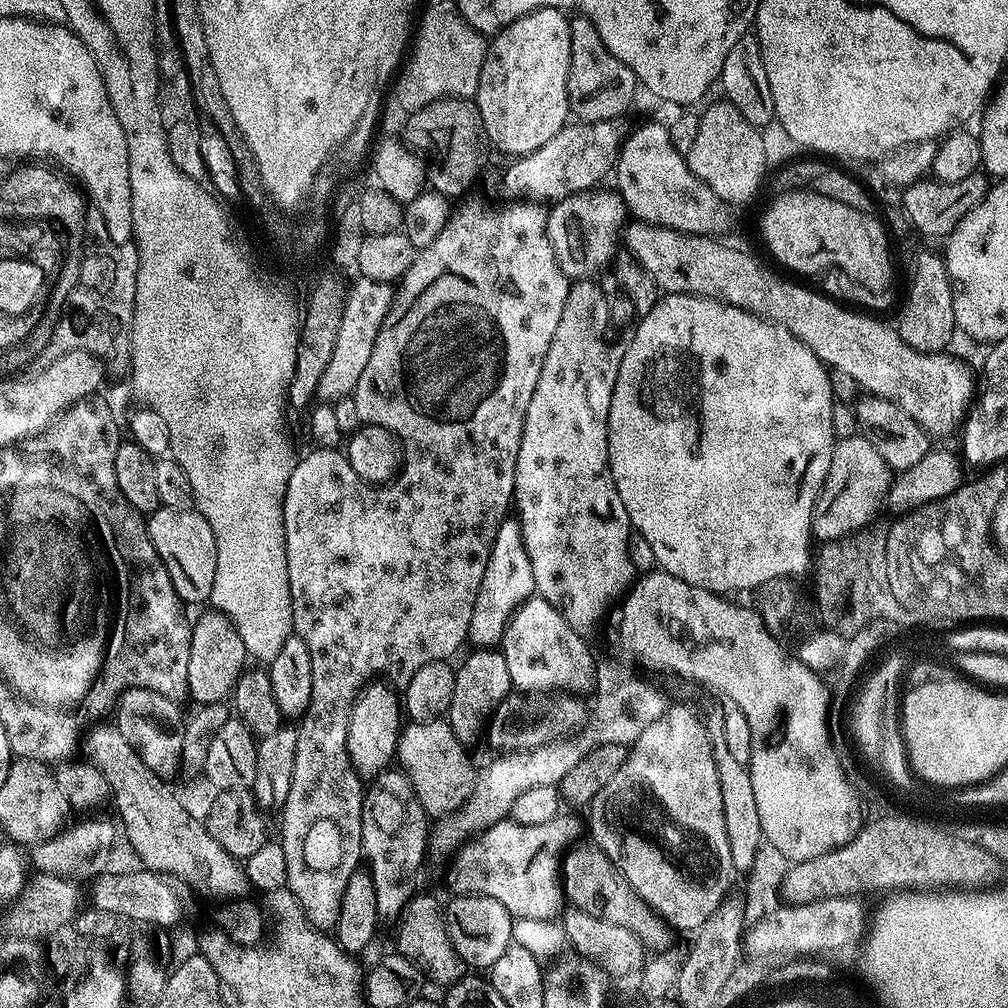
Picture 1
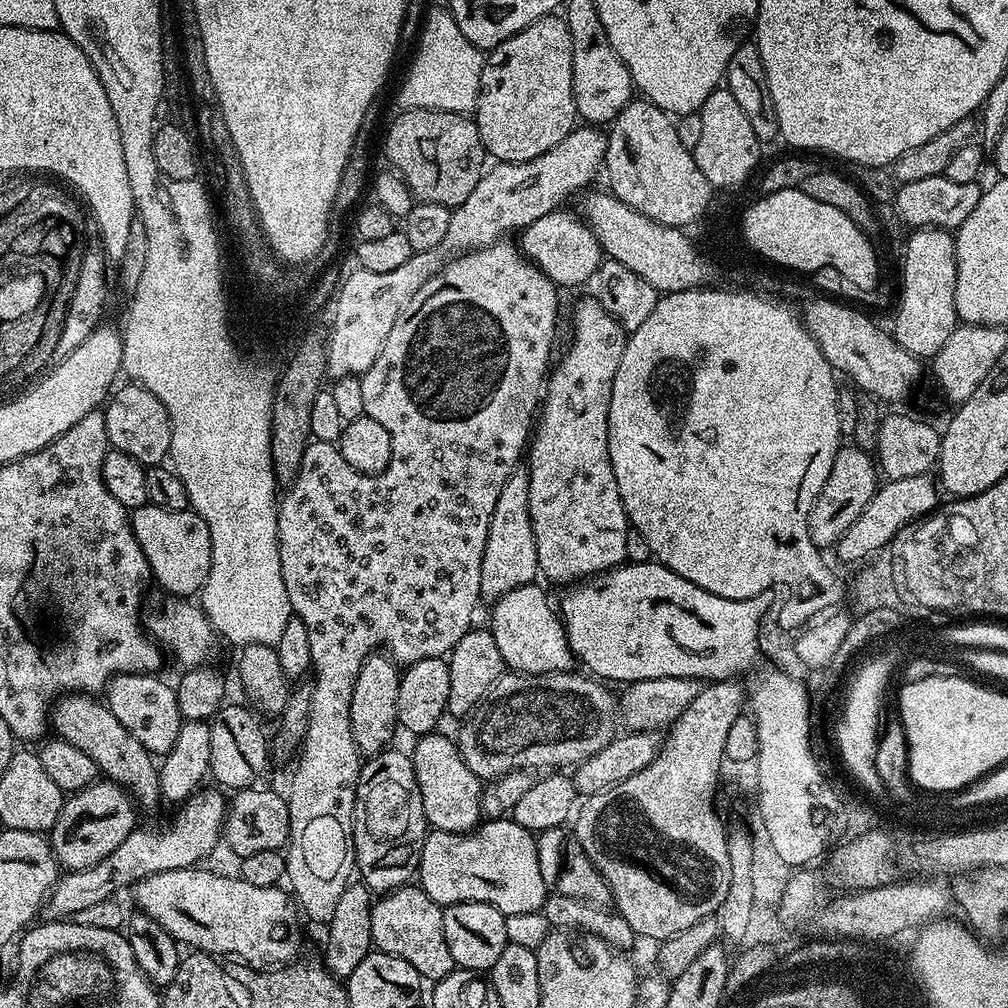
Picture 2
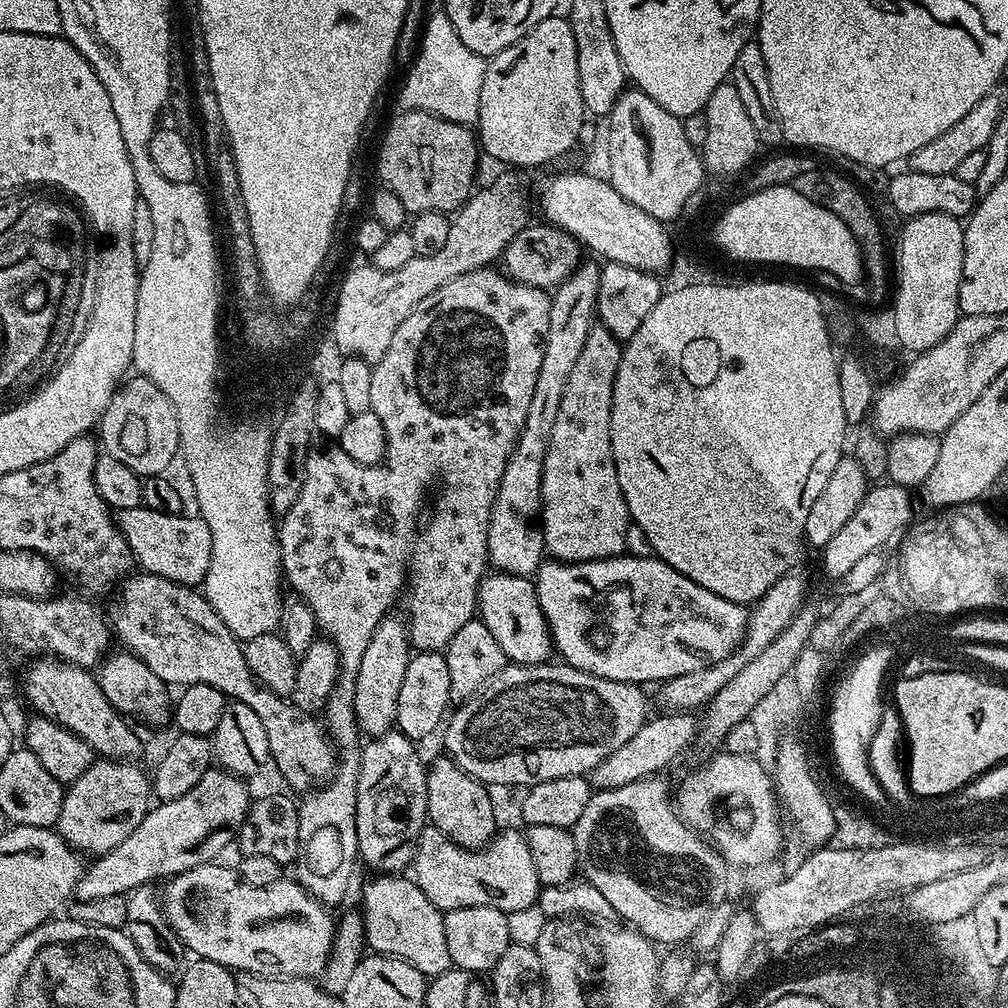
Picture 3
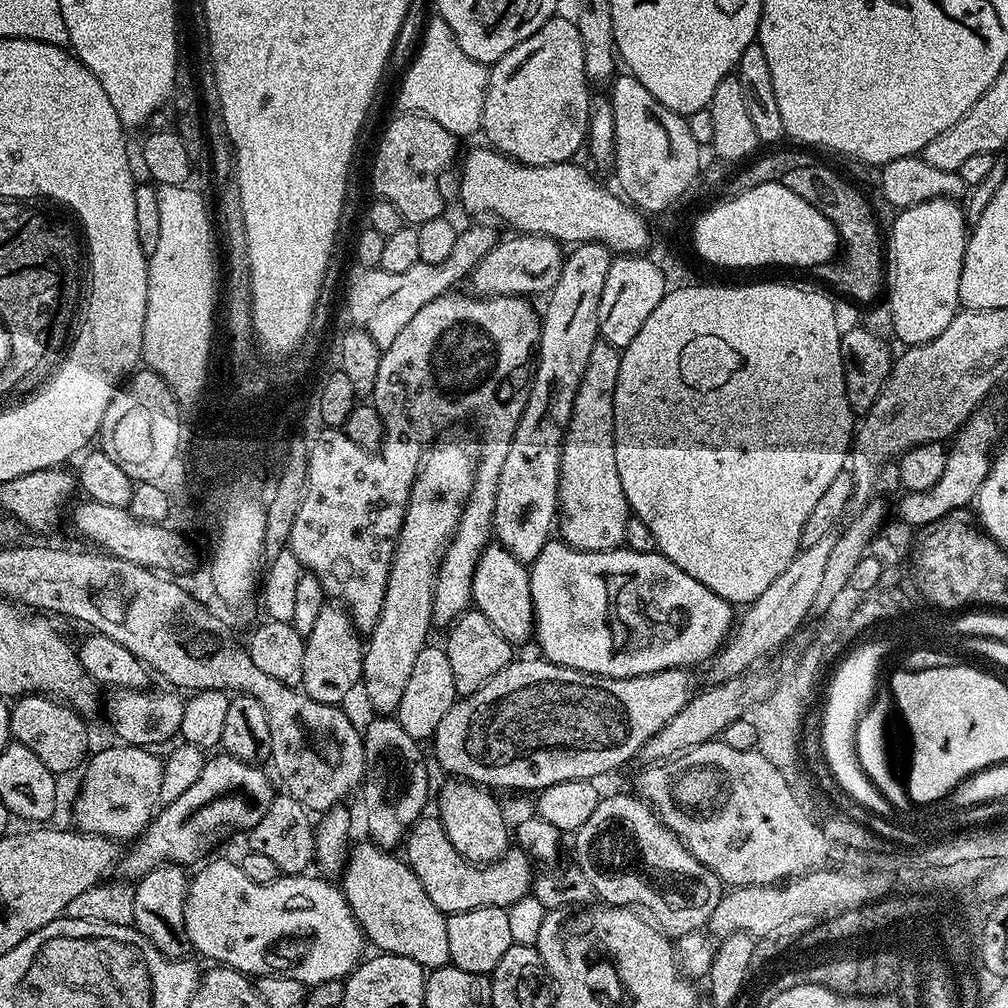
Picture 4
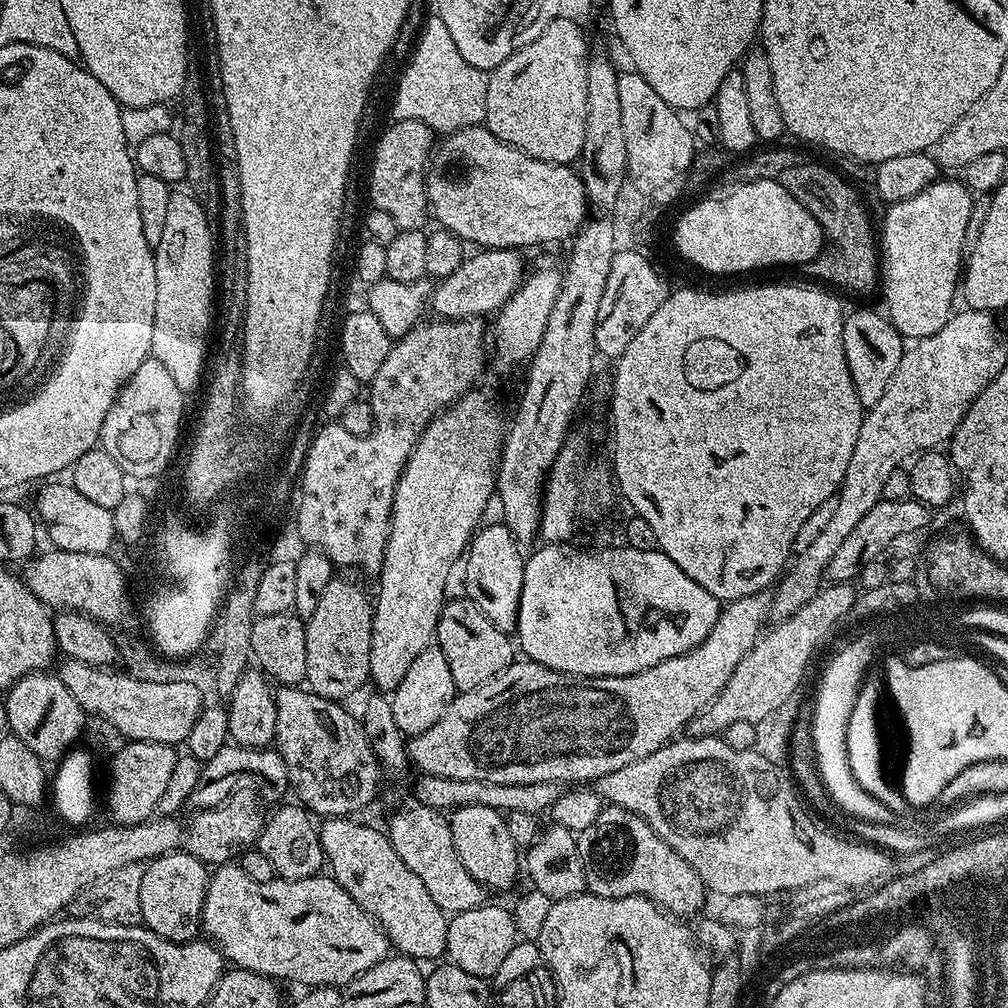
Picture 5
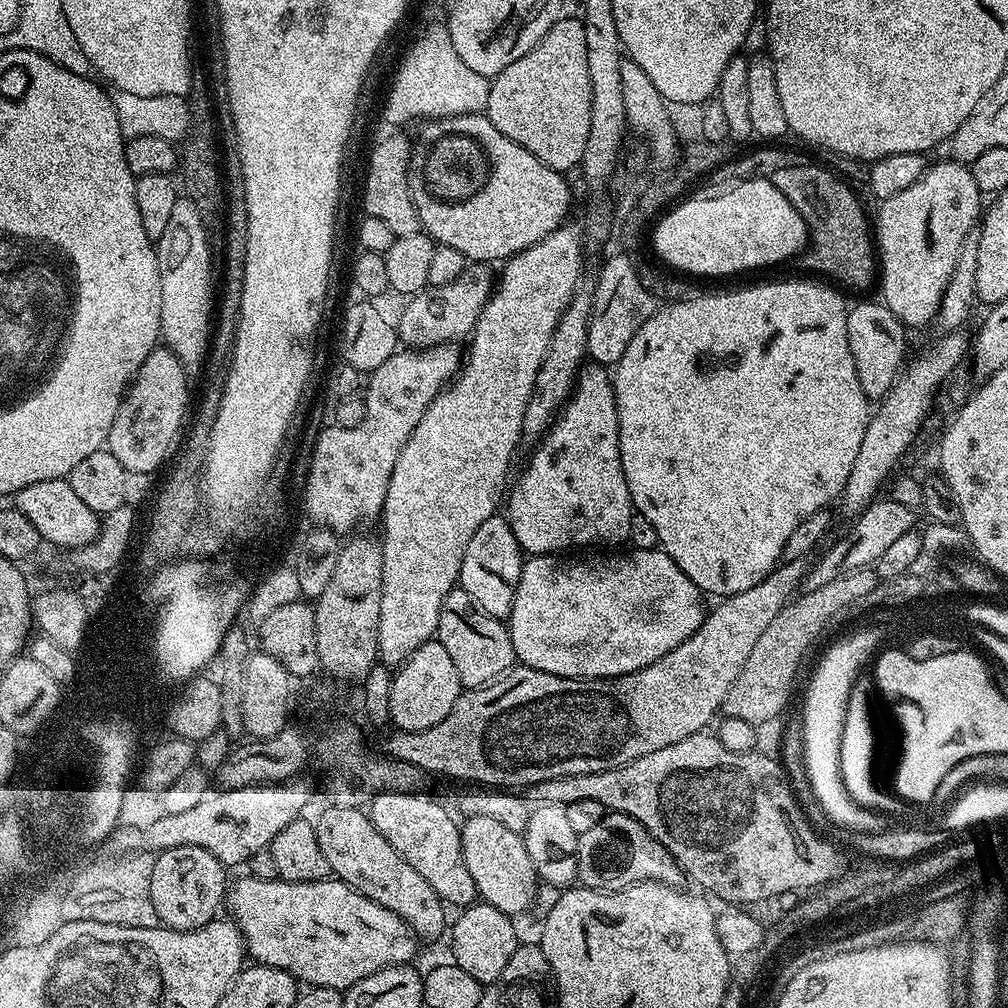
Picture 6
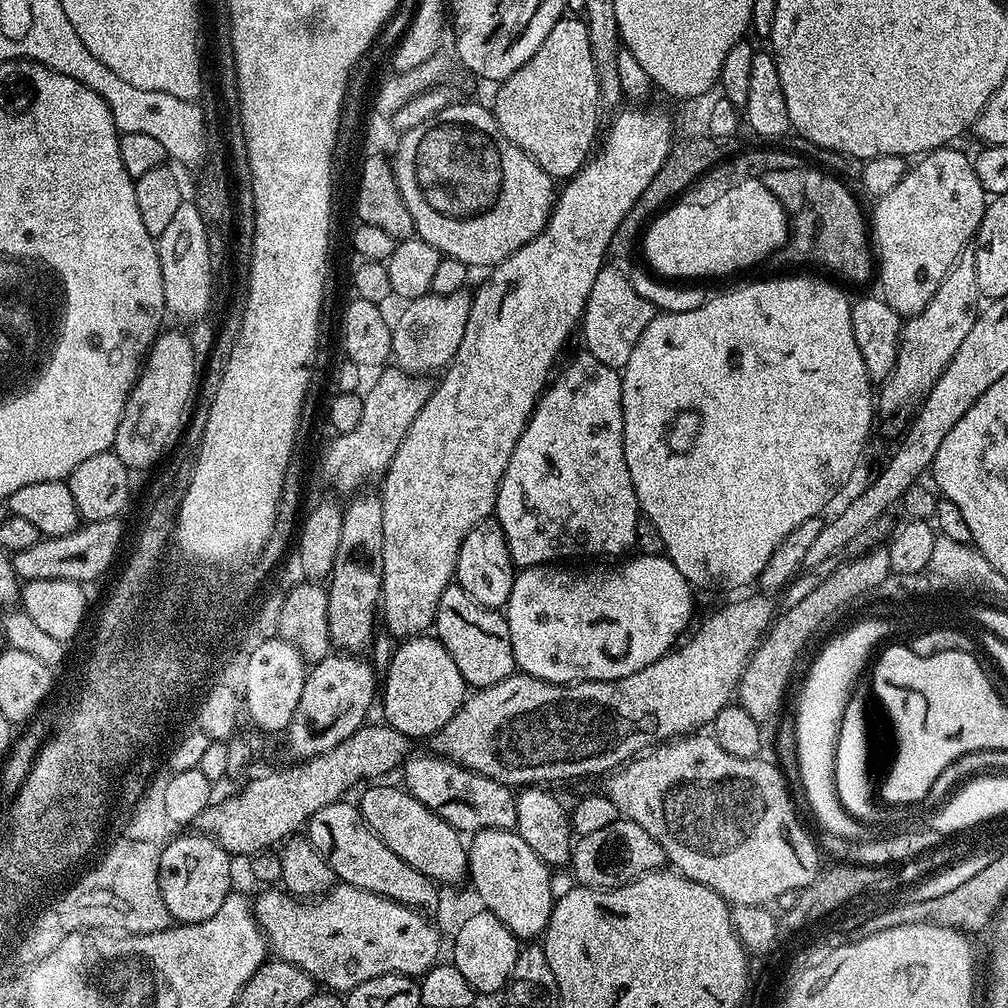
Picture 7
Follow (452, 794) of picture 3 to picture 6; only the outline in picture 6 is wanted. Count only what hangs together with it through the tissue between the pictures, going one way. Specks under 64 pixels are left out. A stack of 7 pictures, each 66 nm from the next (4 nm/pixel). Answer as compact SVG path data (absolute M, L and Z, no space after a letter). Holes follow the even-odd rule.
M469 816L460 824L460 841L462 842L462 858L466 862L466 870L476 887L476 895L483 903L502 910L506 915L516 918L519 912L524 912L533 907L536 901L536 889L538 877L534 870L534 862L526 854L524 837L514 830L506 830L502 822L495 818L482 818L481 816Z

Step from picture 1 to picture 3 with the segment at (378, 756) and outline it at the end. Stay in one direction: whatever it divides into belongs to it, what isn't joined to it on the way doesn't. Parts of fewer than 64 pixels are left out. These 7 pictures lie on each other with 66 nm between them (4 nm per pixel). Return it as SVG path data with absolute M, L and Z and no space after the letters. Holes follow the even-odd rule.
M385 615L382 623L376 627L370 638L370 646L366 646L366 654L362 654L362 662L358 666L354 698L352 699L352 715L361 733L371 738L393 731L398 710L398 690L402 690L402 678L406 678L406 666L410 659L410 637L408 625L403 619L395 620L395 615Z

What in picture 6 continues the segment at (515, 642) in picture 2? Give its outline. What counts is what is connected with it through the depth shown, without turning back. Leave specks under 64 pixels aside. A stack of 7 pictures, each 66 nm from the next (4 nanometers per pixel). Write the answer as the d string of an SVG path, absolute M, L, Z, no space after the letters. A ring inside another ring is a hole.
M500 514L486 518L486 522L474 530L474 538L470 538L470 546L466 546L464 551L459 587L470 594L470 598L483 612L495 620L507 621L512 615L514 594L525 559L525 553L521 552L518 538L514 538L514 530L507 518Z

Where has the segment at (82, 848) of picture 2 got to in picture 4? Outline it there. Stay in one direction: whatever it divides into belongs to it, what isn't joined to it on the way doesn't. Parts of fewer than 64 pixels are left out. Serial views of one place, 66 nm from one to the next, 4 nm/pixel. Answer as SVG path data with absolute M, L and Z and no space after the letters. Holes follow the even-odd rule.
M116 742L116 745L114 745L113 748L104 748L97 754L97 756L95 753L95 755L87 761L86 767L83 769L83 772L85 772L84 781L80 784L81 792L77 794L76 801L72 804L72 820L76 823L73 825L75 825L75 827L81 832L89 832L95 836L106 836L108 839L117 842L123 842L123 840L128 840L127 842L135 841L137 837L139 837L140 833L147 828L148 823L152 821L153 816L155 816L158 811L158 805L160 804L160 791L162 790L162 770L164 769L164 762L159 755L156 757L152 752L155 751L149 750L147 747L138 744Z

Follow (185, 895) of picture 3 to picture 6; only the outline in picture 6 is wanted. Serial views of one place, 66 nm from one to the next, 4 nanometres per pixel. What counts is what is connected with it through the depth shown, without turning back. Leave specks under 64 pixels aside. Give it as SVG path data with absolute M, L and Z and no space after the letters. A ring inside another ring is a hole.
M245 878L231 885L226 892L226 907L228 906L231 919L240 927L240 932L244 936L244 946L247 955L251 957L257 964L265 964L266 966L274 966L278 970L286 970L297 981L308 983L308 986L315 986L320 990L347 990L352 984L357 984L362 978L366 978L370 974L374 974L383 968L393 968L395 964L408 964L416 956L417 937L411 928L399 920L390 910L386 910L384 906L378 902L374 902L370 898L366 898L360 892L356 892L349 884L345 884L342 880L329 878L326 880L311 880L310 882L302 882L301 884L293 884L291 880L253 880Z

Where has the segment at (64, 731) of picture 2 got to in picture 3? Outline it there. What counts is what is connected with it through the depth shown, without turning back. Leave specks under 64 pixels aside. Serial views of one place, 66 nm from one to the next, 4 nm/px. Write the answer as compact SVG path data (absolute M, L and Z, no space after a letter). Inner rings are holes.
M36 658L24 672L24 696L39 715L78 734L97 757L132 762L140 752L140 740L133 725L102 694L99 679L87 667L70 664L63 658Z

